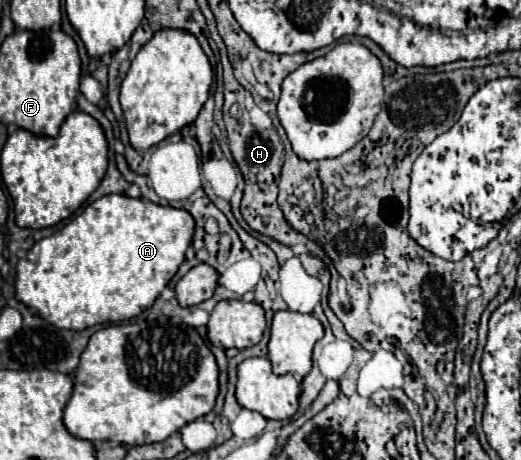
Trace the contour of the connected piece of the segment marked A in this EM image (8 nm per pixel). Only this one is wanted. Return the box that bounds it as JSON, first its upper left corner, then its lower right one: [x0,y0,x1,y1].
[16,194,194,330]

